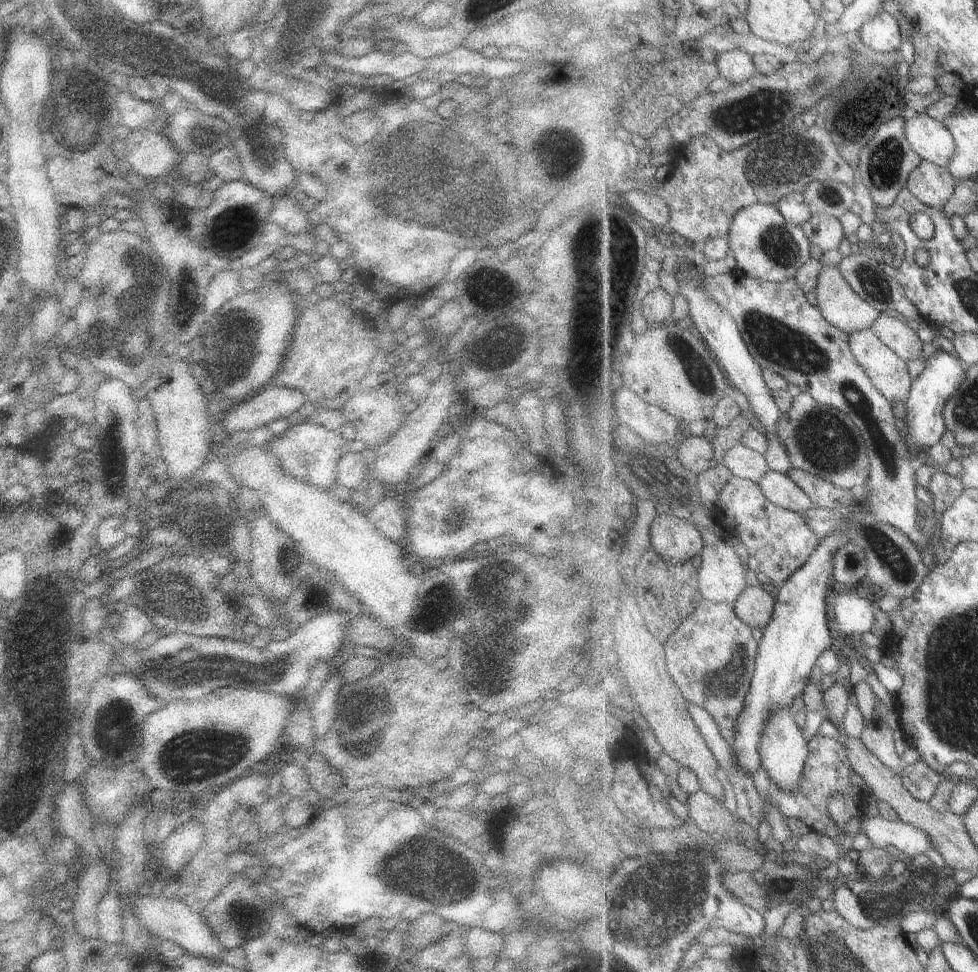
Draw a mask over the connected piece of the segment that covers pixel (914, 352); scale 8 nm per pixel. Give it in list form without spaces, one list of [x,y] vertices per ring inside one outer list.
[[[883,314],[871,329],[904,360],[920,360],[924,356],[924,342],[918,331],[895,314]]]

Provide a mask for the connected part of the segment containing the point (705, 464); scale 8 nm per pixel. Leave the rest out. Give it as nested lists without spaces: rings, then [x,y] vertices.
[[[708,434],[688,437],[679,444],[677,456],[680,457],[683,468],[690,469],[697,475],[716,468],[719,464],[712,437]]]

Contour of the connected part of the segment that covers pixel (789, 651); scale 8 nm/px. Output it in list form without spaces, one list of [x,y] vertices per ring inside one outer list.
[[[848,529],[827,536],[804,568],[779,590],[777,612],[762,637],[757,672],[733,742],[739,766],[747,773],[758,772],[763,768],[761,746],[773,715],[783,707],[791,707],[798,698],[804,696],[811,683],[812,670],[816,668],[822,654],[832,648],[828,598],[830,589],[838,586],[834,574],[836,555],[848,543],[852,543]]]

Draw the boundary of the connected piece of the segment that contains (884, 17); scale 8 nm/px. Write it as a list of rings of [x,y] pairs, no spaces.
[[[884,11],[860,30],[862,42],[877,52],[894,53],[905,41],[900,17]]]

